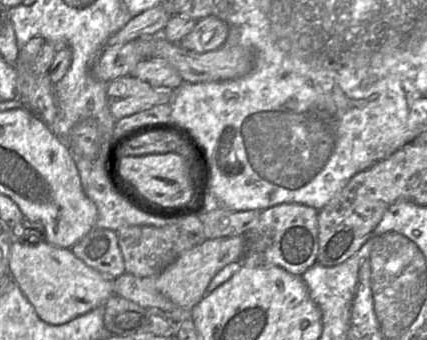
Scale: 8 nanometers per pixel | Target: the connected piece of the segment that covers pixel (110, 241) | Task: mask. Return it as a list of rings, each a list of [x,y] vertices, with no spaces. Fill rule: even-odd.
[[[94,227],[70,249],[106,278],[114,279],[125,272],[118,236],[113,230]]]

